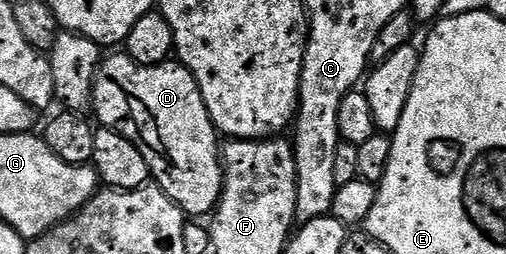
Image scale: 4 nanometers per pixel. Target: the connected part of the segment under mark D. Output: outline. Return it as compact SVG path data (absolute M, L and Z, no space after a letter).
M118 51L115 57L107 56L102 62L102 68L98 70L98 78L94 81L94 107L93 116L98 116L97 124L107 129L114 129L120 135L124 135L144 155L144 159L150 168L150 175L153 184L162 189L182 209L182 212L194 219L202 219L202 216L213 214L218 208L219 201L222 200L222 178L224 176L224 166L222 164L222 154L220 152L220 134L215 129L212 119L208 115L208 107L204 107L204 99L200 87L196 83L194 76L188 72L186 66L181 63L167 63L165 65L141 65L136 63L131 57L127 57L125 52Z

